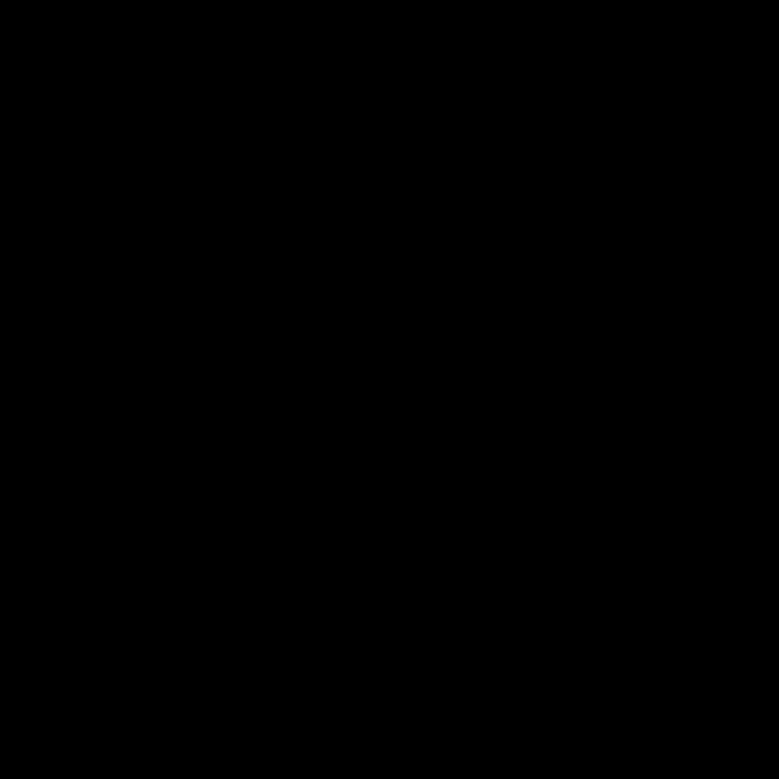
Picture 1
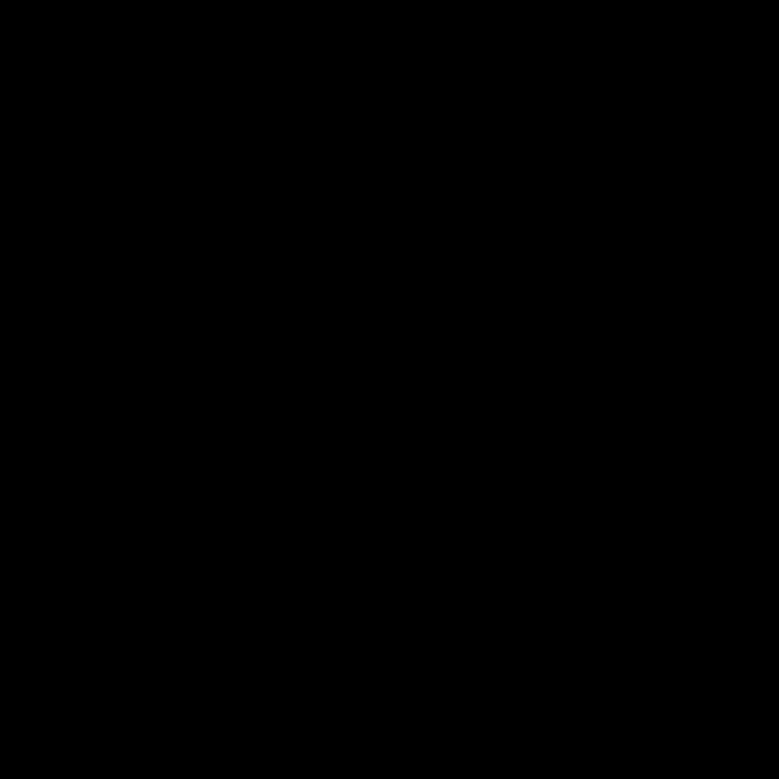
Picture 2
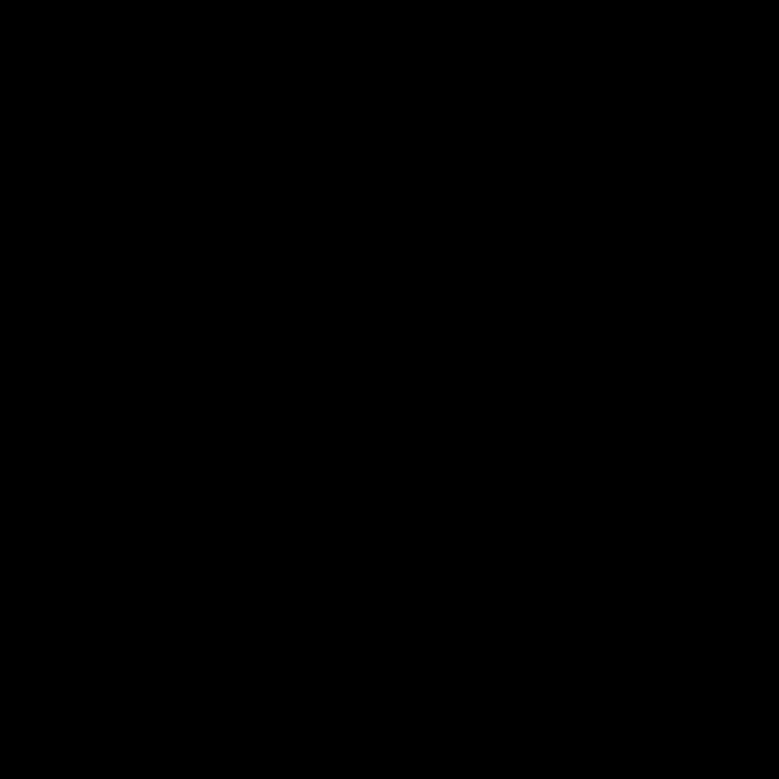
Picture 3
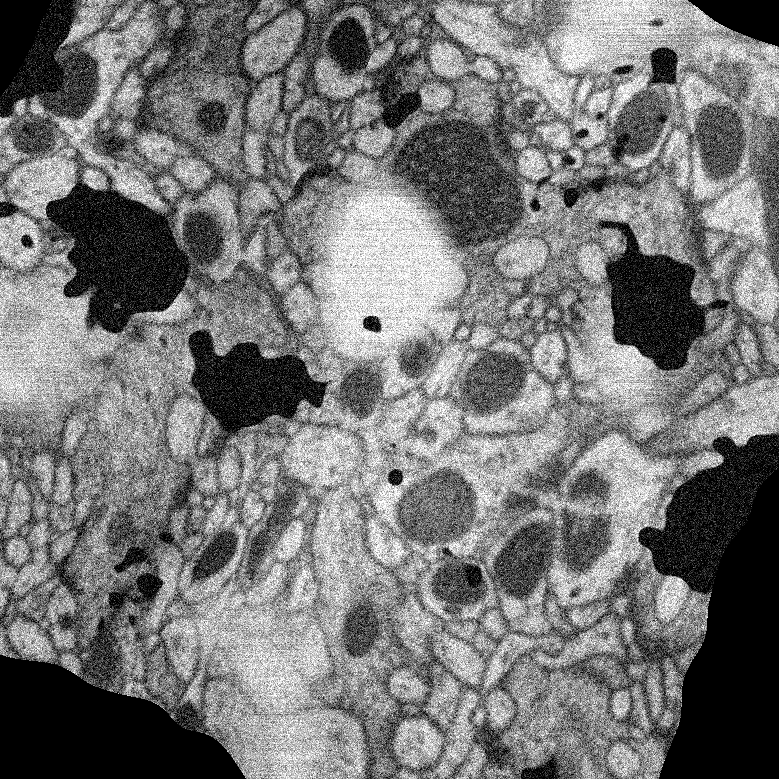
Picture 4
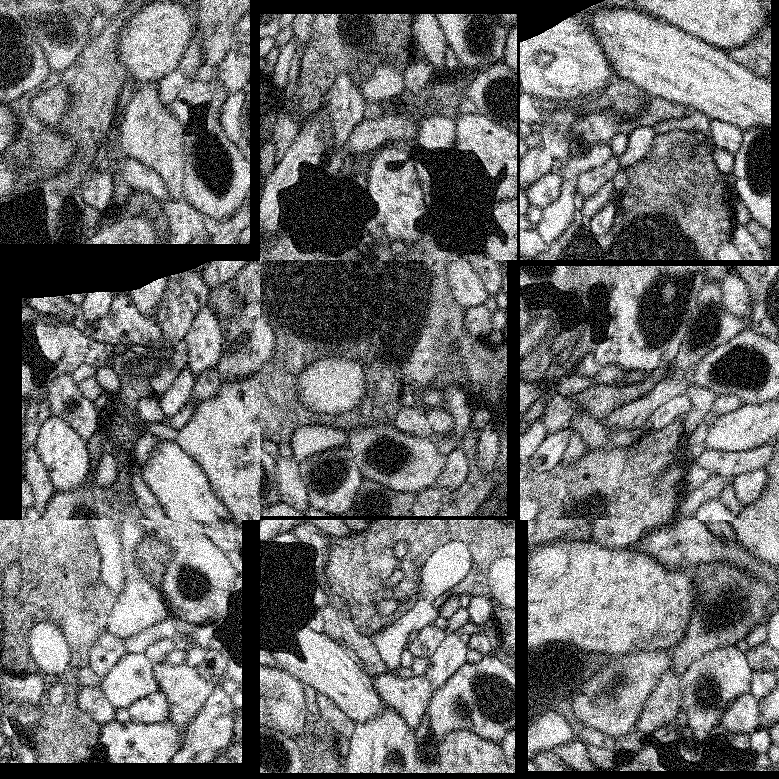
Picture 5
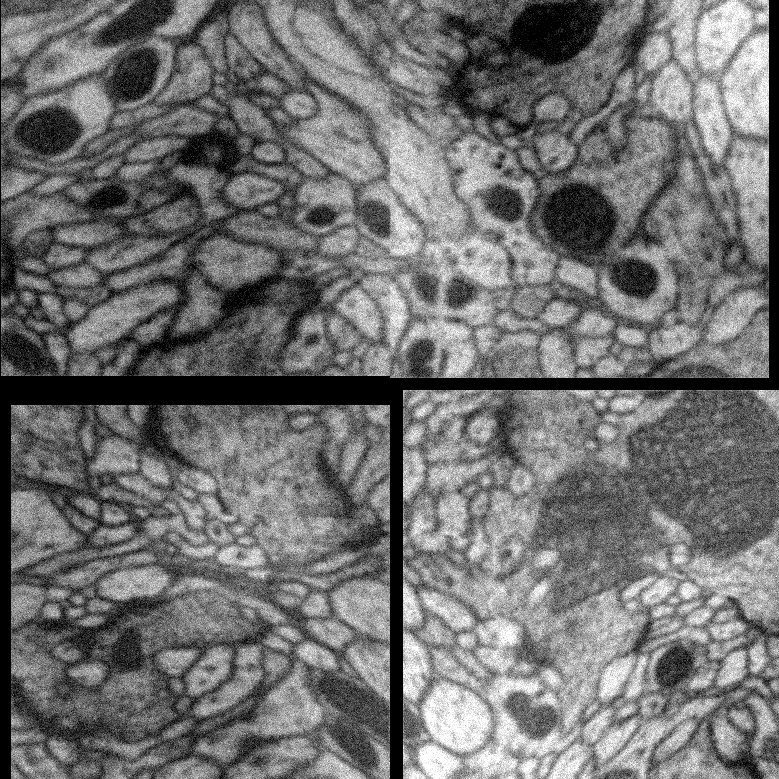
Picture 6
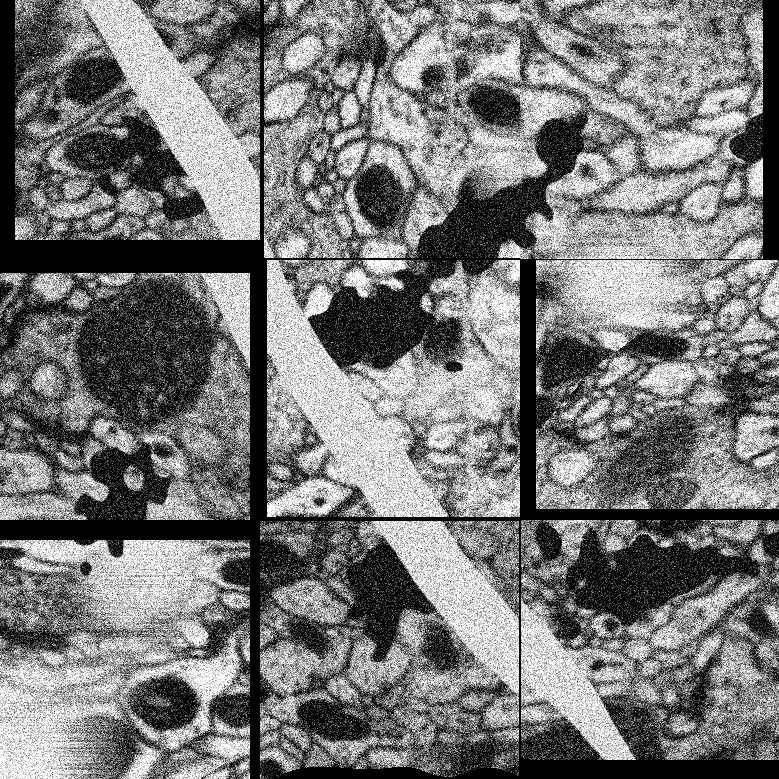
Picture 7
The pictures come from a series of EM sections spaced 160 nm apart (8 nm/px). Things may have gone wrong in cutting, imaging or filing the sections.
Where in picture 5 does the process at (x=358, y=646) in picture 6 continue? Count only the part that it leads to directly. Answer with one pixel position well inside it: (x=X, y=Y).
(x=494, y=162)

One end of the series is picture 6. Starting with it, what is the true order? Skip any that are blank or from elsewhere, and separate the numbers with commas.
6, 7, 4, 5

